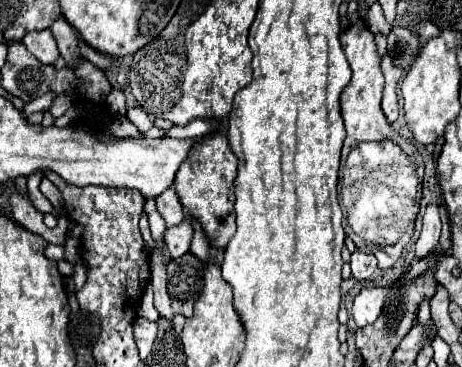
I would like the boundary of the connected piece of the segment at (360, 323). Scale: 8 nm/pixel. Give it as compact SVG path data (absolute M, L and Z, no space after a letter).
M373 287L363 288L363 290L355 296L351 314L353 314L353 320L355 320L357 328L363 328L363 326L367 326L367 324L373 324L373 322L379 318L387 294L389 294L387 288Z

